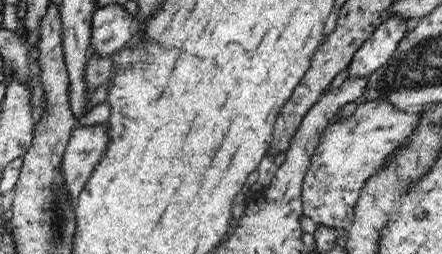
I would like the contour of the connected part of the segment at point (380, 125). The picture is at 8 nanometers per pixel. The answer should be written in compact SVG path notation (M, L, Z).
M383 100L365 102L353 116L335 119L321 133L302 184L302 214L317 225L348 230L364 182L404 145L420 121L419 112L403 112Z

